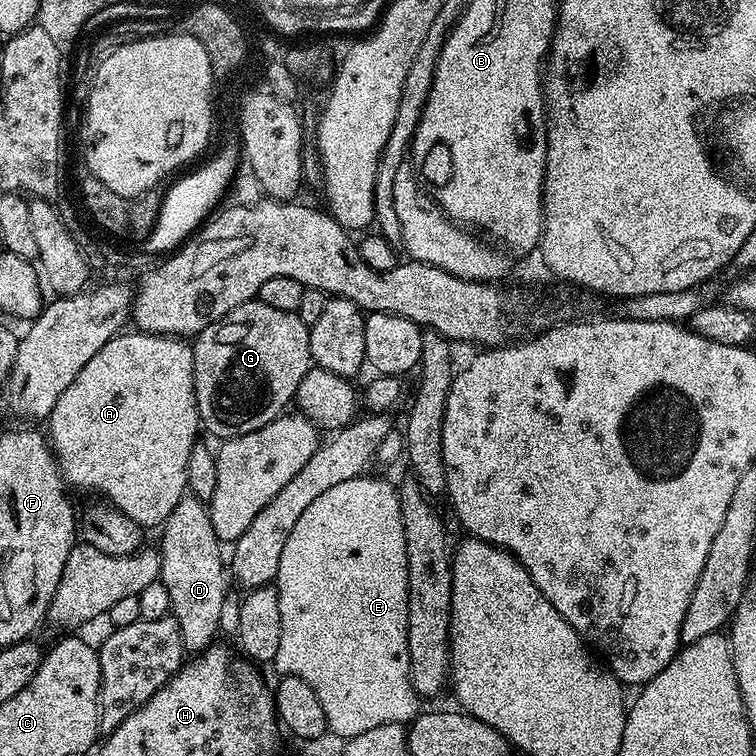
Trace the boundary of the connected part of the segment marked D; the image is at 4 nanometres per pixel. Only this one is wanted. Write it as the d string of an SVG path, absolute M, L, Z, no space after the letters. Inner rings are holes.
M191 494L184 495L178 506L170 510L162 531L158 543L160 580L170 594L170 614L178 622L178 630L182 630L185 653L199 654L214 642L220 632L222 602L230 592L226 564L220 561L222 542L214 530L207 503Z

